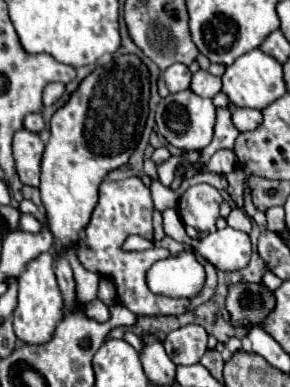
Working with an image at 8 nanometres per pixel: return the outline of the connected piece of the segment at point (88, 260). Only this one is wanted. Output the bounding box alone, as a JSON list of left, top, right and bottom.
[77,178,191,316]

